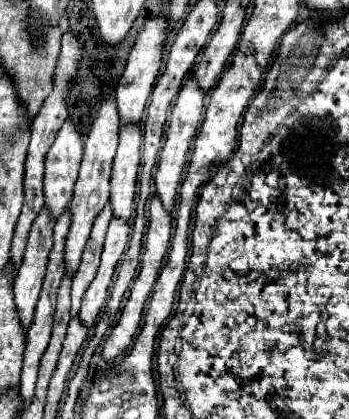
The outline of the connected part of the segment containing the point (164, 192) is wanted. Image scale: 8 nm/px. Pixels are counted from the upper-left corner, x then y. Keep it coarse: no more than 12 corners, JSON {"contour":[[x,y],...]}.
{"contour":[[191,76],[173,106],[155,188],[173,210],[205,92]]}

